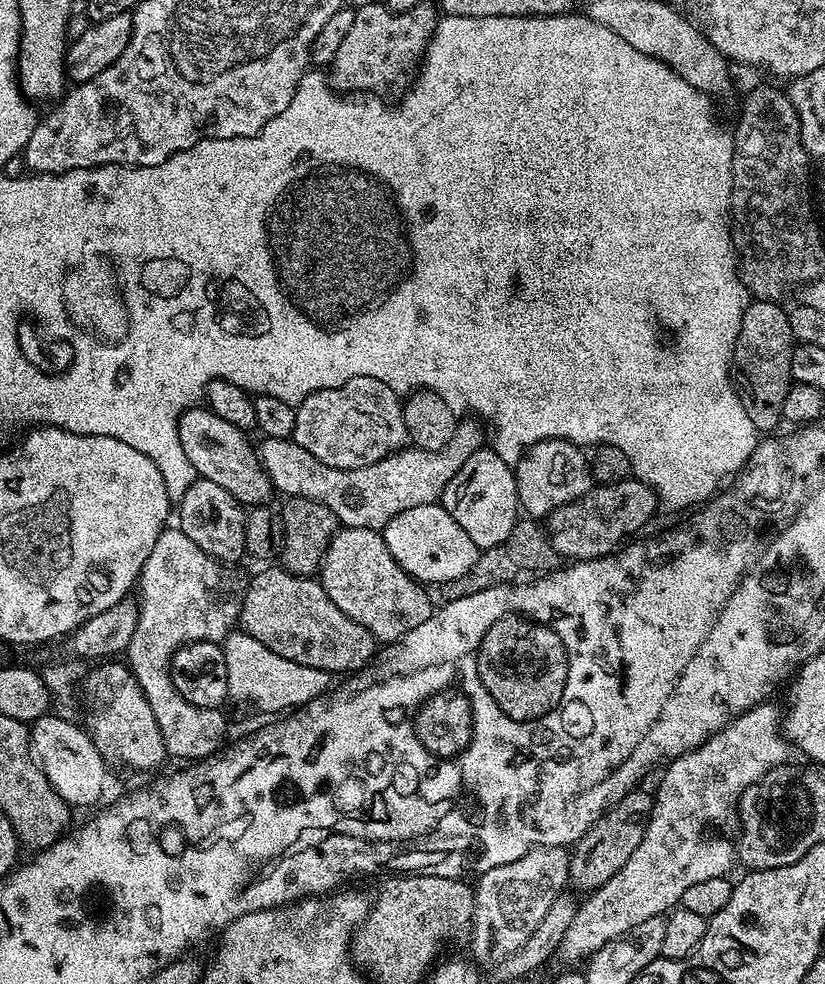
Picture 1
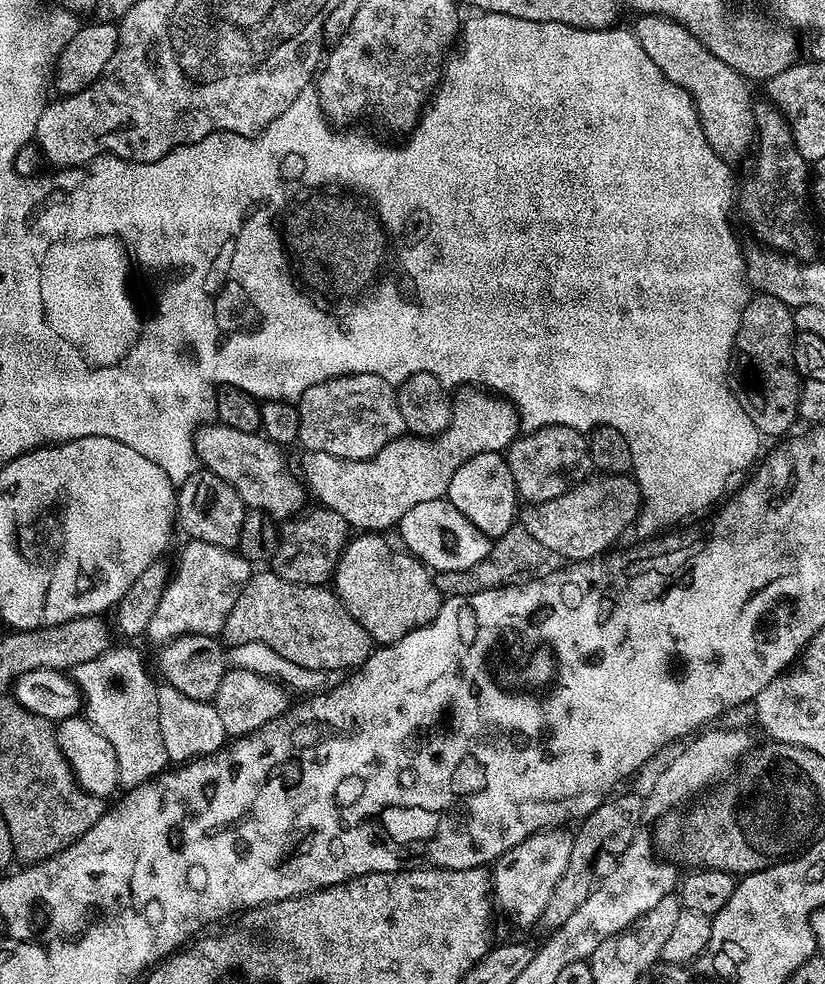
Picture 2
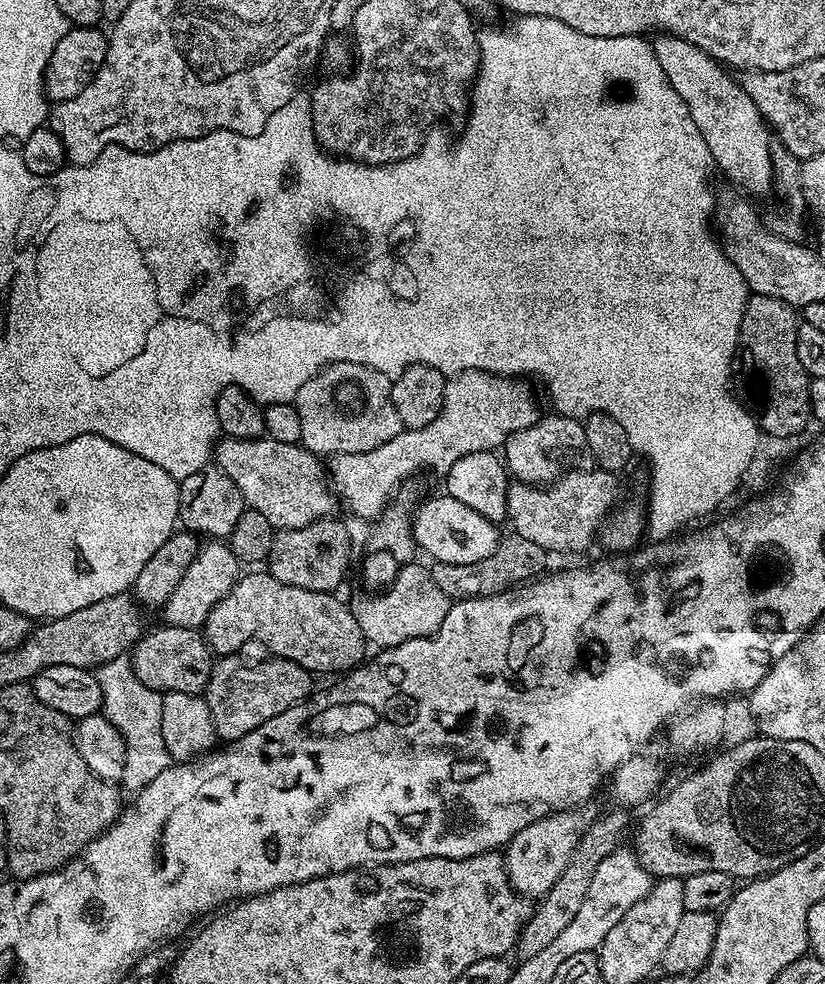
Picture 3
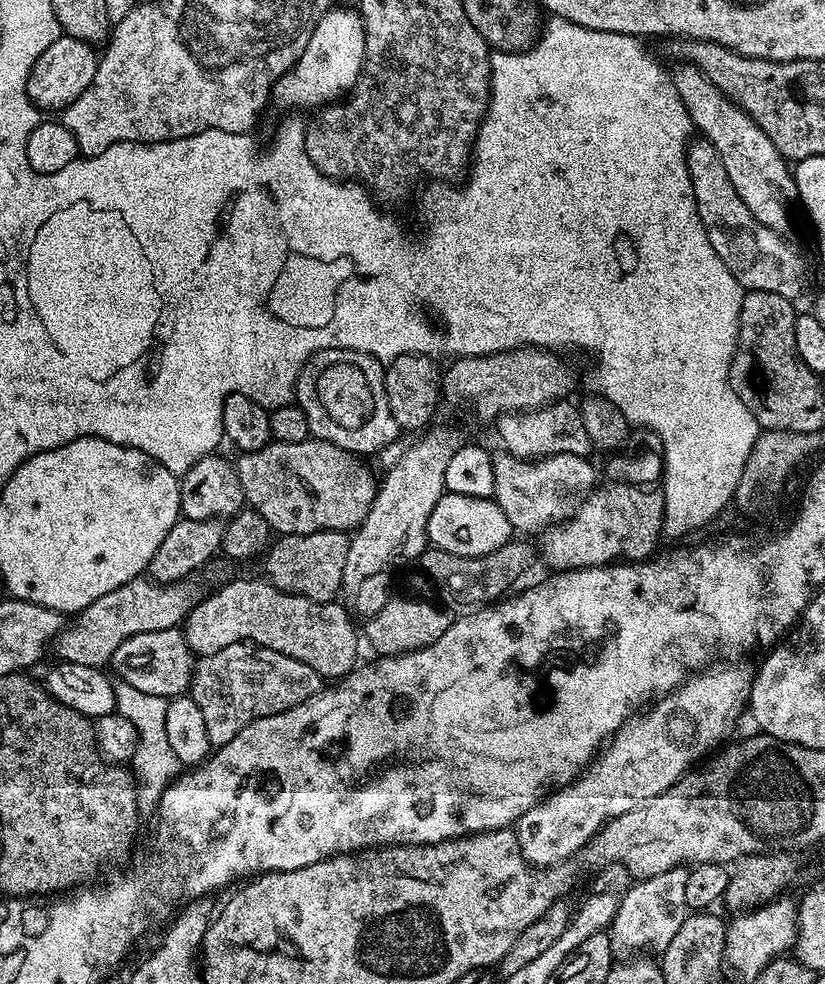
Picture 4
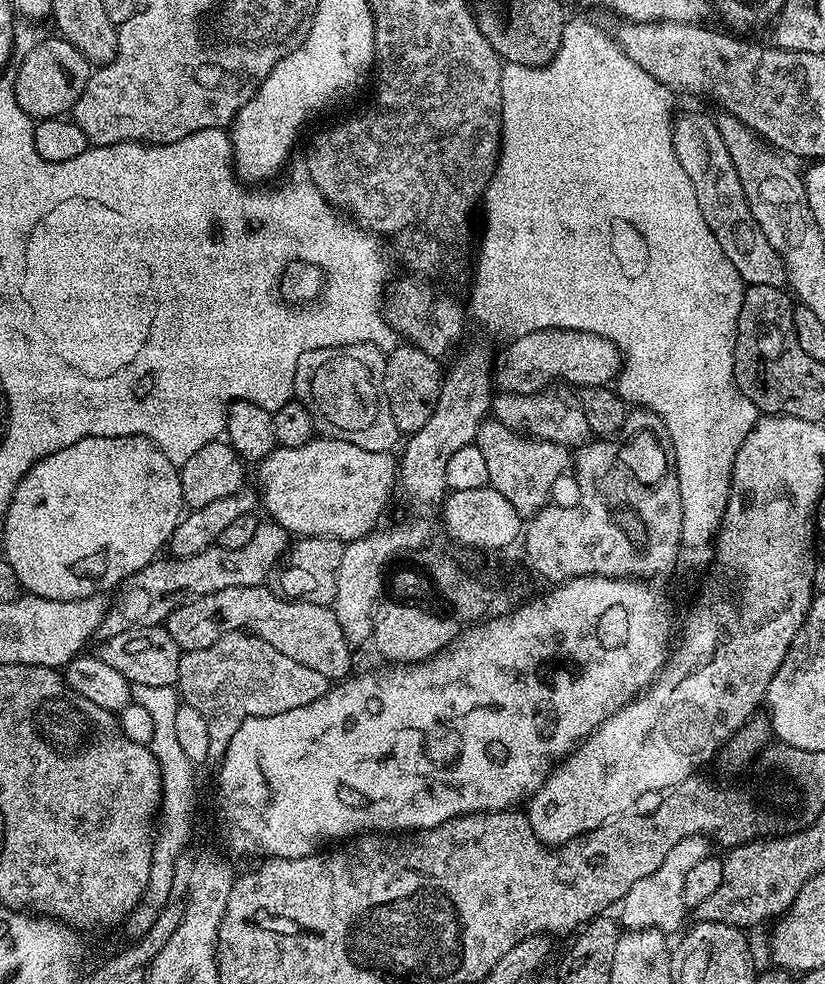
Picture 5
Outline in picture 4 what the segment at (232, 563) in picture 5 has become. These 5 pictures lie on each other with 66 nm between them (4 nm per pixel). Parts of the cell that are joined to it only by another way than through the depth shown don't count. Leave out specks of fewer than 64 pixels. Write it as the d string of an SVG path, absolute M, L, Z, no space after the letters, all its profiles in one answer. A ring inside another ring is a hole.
M137 578L118 586L118 590L110 590L110 594L102 594L102 598L75 613L71 617L72 624L65 623L61 627L54 641L55 659L65 664L103 669L111 661L114 650L118 650L126 638L134 638L134 634L150 634L150 630L170 630L183 625L194 603L188 583L187 579L182 579L174 584L157 584L151 578Z

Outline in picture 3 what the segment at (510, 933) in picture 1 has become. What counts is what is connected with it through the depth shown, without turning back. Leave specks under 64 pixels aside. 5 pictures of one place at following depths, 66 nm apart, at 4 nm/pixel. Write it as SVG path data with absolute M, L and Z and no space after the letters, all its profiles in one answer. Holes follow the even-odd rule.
M580 810L555 812L554 815L542 818L538 822L530 822L526 830L518 830L518 834L514 834L514 838L508 843L503 853L504 868L508 872L508 880L512 883L512 887L521 896L542 897L550 891L554 882L558 882L582 834L588 829L589 821L584 820L582 813L583 811Z

